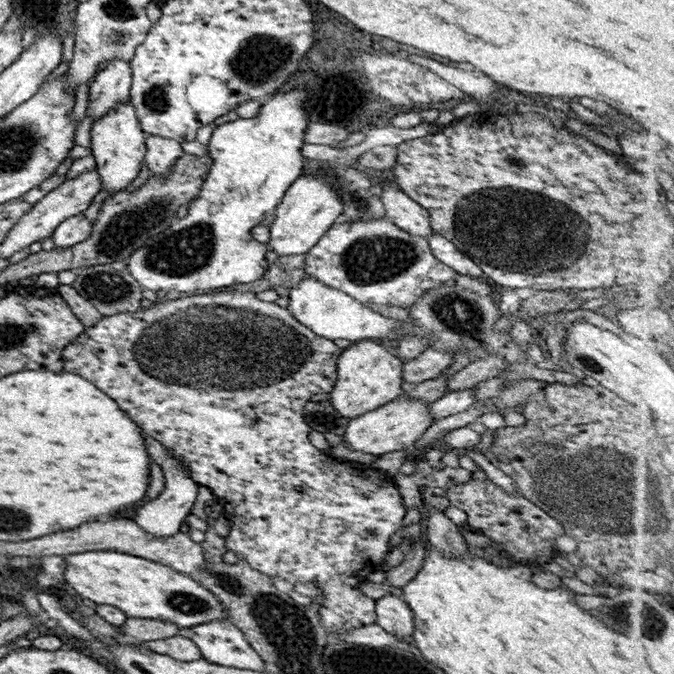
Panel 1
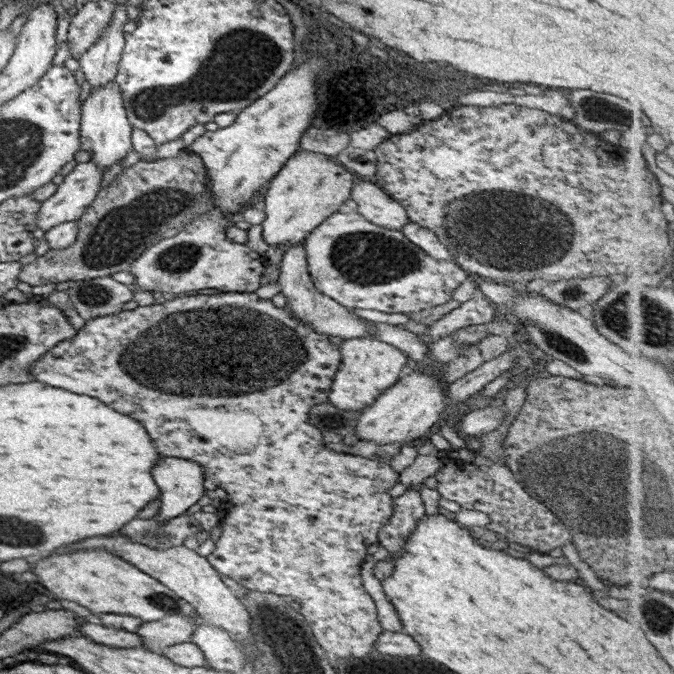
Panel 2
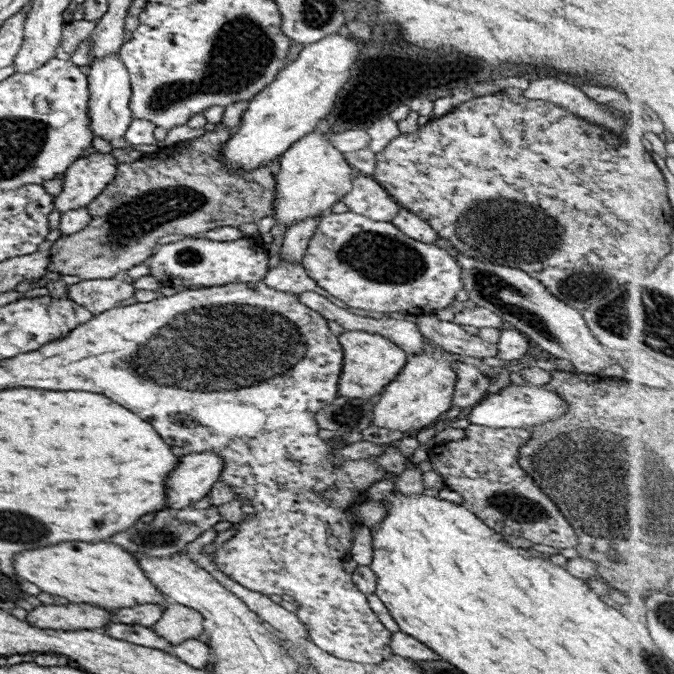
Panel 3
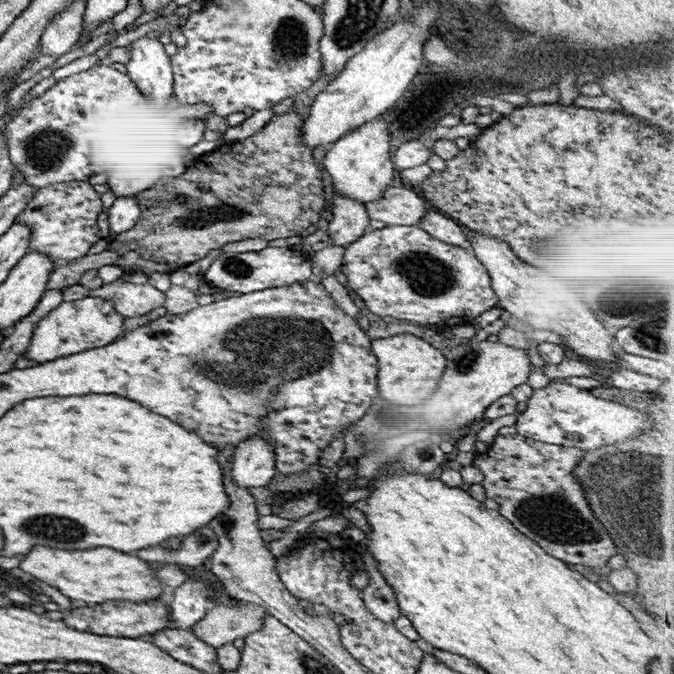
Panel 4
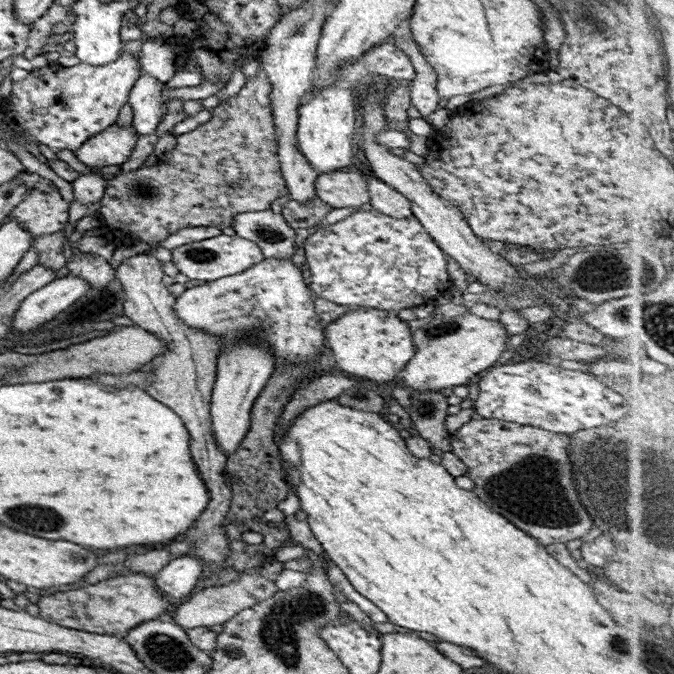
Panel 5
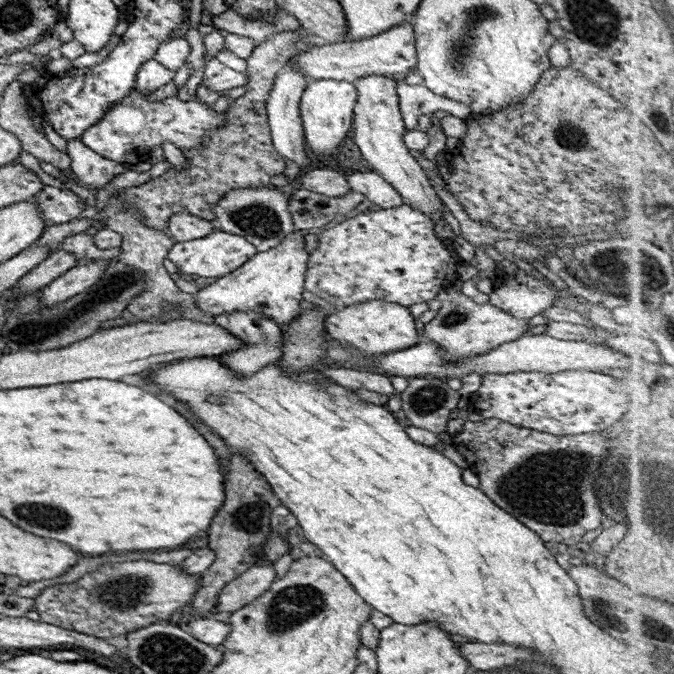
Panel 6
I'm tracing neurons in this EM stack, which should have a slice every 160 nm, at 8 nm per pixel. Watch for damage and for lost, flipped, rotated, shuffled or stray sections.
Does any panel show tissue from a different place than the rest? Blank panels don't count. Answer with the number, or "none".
none

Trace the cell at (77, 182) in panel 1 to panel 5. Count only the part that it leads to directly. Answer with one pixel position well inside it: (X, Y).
(113, 147)

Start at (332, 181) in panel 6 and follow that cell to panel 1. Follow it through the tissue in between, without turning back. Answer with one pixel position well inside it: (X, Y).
(401, 211)

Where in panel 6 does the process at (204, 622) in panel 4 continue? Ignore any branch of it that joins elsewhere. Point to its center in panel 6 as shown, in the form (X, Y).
(251, 585)

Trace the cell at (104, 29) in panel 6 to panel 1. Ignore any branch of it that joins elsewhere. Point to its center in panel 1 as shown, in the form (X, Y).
(118, 146)

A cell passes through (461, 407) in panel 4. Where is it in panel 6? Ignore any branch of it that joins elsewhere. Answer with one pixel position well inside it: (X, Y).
(462, 329)

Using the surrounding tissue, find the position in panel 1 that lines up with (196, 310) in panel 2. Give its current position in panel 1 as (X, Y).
(207, 301)

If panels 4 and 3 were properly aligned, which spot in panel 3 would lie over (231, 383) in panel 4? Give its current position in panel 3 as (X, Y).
(195, 373)

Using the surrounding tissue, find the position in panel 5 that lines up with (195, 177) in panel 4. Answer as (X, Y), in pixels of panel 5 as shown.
(154, 168)

